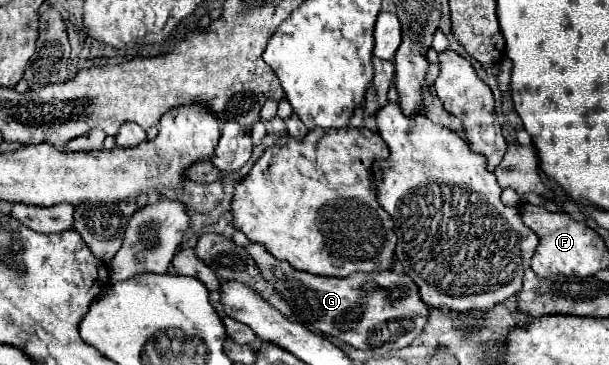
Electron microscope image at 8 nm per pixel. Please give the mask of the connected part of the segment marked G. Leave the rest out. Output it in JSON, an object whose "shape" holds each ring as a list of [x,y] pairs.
{"shape":[[[240,231],[232,233],[236,245],[244,245],[256,259],[258,269],[266,281],[288,301],[294,315],[292,319],[306,325],[312,331],[332,335],[354,349],[402,349],[410,345],[426,327],[430,307],[420,299],[418,287],[404,273],[378,271],[378,273],[354,273],[346,279],[320,277],[292,269],[286,261],[278,261],[262,245],[250,243]]]}

